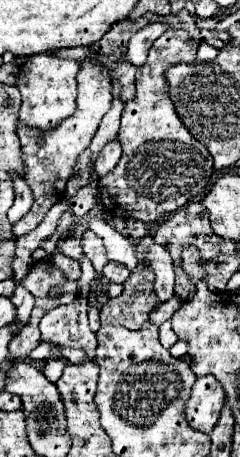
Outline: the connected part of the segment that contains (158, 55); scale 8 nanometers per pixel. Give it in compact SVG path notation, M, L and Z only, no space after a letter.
M166 30L154 40L148 60L136 74L136 98L124 106L118 140L122 144L122 158L116 168L98 180L100 200L106 208L114 210L120 218L136 218L154 222L162 214L184 208L194 196L198 196L210 182L212 156L194 140L188 128L182 124L168 94L168 82L164 72L180 62L196 60L198 44L186 30Z

